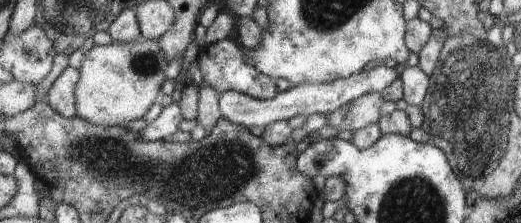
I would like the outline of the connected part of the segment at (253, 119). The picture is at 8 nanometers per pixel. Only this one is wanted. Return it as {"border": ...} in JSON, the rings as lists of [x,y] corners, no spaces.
{"border":[[[380,65],[371,71],[362,71],[359,74],[347,78],[340,78],[331,83],[301,83],[293,85],[289,90],[280,92],[273,99],[259,100],[237,91],[228,90],[219,97],[219,111],[221,117],[237,125],[251,127],[267,127],[279,120],[295,121],[311,114],[329,115],[345,104],[372,92],[381,92],[387,85],[393,83],[393,79],[400,77],[394,68]]]}

